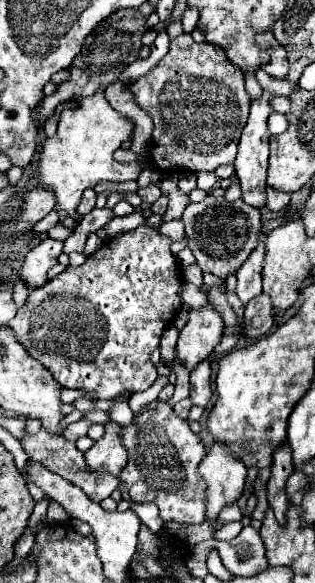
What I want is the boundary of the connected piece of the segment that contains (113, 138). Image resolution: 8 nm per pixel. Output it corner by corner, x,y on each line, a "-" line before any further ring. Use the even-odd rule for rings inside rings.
103,92
79,100
77,108
67,108
61,112
59,128
55,140
45,140
39,160
39,180
41,186
51,188
57,194
59,210
67,216
77,216
77,204
85,188
93,188
101,180
125,182
137,180
142,168
137,164
121,164
113,160
113,152
133,134
135,122
125,114
113,110
105,100

